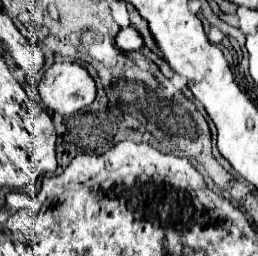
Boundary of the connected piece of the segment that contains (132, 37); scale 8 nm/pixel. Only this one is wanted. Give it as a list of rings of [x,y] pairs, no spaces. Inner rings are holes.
[[[127,27],[127,29],[121,29],[119,31],[117,45],[121,49],[125,49],[125,51],[139,51],[143,47],[143,37],[137,33],[137,29]]]

